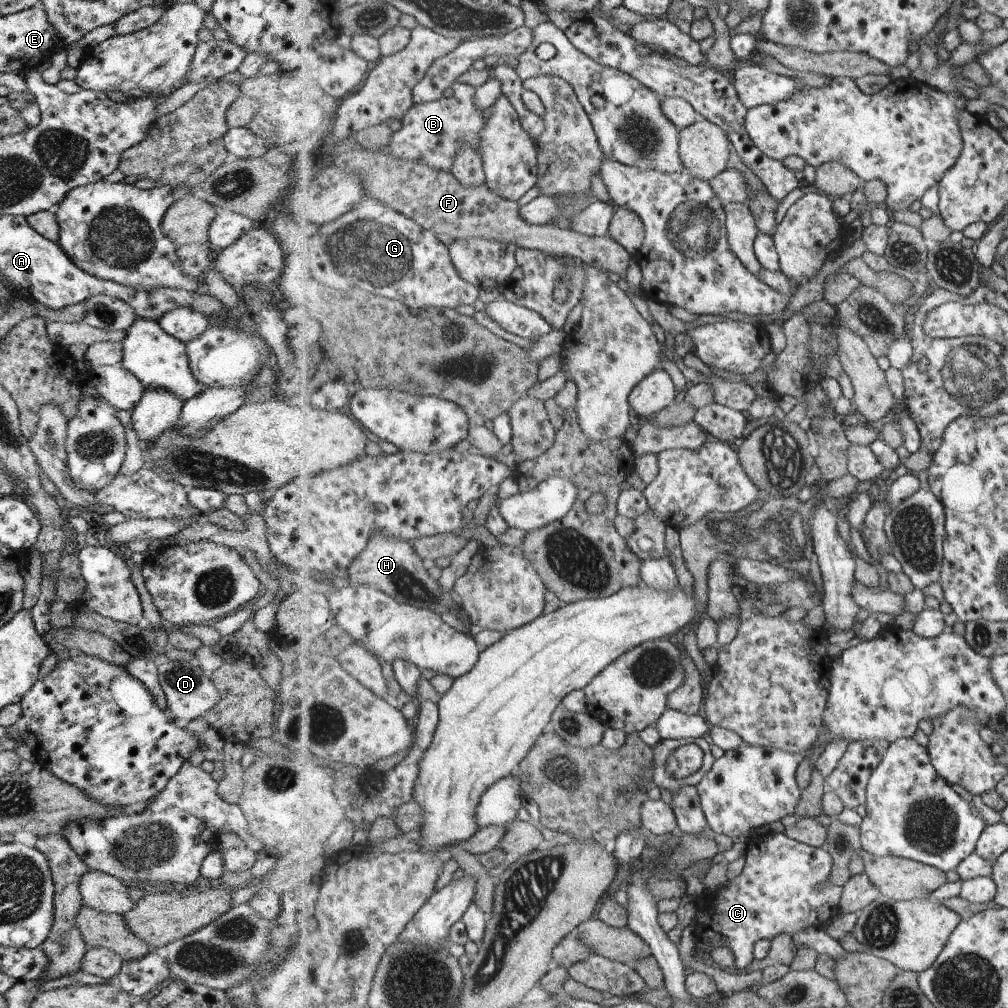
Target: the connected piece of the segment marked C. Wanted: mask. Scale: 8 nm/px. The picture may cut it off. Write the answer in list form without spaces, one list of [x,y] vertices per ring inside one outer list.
[[[775,833],[771,838],[762,842],[755,842],[746,853],[746,865],[743,872],[724,886],[723,889],[712,893],[708,898],[705,893],[697,901],[696,925],[699,927],[699,938],[708,938],[711,950],[725,947],[734,952],[736,956],[736,968],[743,970],[753,962],[753,948],[759,940],[766,938],[770,942],[779,935],[794,934],[811,927],[823,927],[836,914],[839,913],[839,902],[843,894],[843,885],[827,884],[823,888],[818,888],[821,882],[825,882],[831,876],[833,870],[833,858],[823,847],[814,847],[807,843],[802,843],[797,839],[792,839],[789,835]]]

